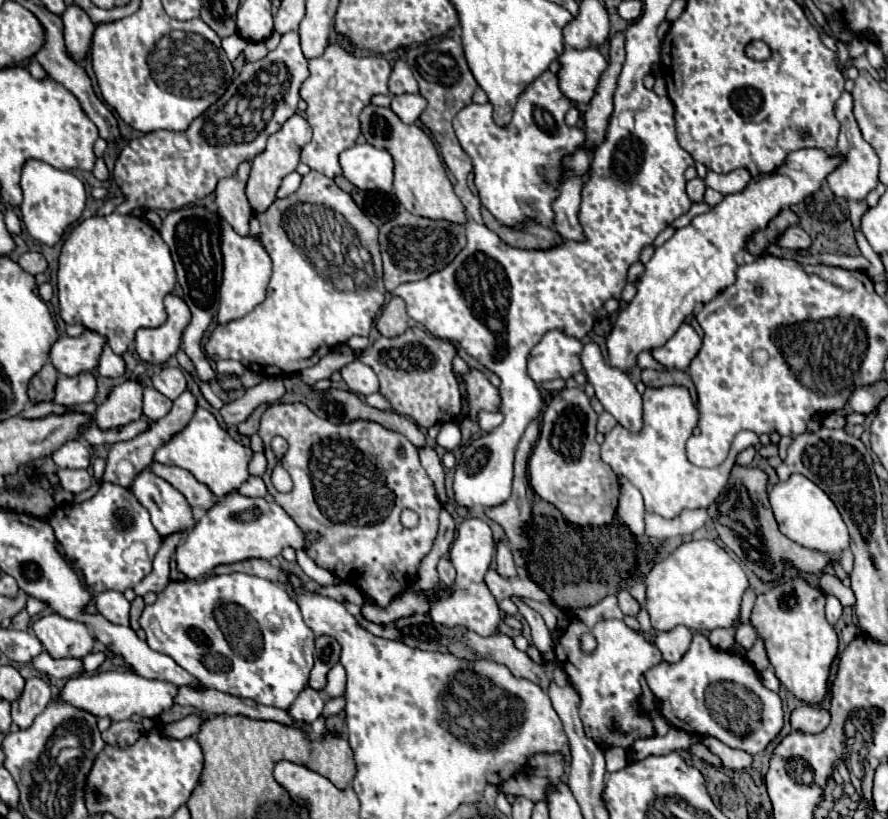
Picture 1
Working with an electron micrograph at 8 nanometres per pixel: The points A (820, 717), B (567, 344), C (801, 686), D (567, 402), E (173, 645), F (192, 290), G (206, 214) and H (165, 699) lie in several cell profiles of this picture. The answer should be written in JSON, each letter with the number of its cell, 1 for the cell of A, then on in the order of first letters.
{"A":1,"B":2,"C":3,"D":4,"E":5,"F":6,"G":6,"H":7}

